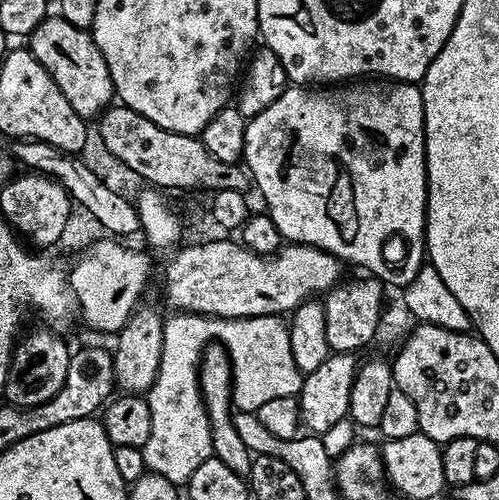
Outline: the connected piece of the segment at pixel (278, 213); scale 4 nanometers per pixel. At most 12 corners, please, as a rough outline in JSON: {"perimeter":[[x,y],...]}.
{"perimeter":[[289,85],[243,165],[289,243],[426,264],[424,92]]}

